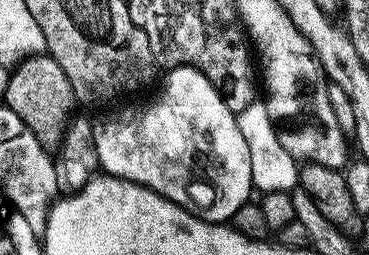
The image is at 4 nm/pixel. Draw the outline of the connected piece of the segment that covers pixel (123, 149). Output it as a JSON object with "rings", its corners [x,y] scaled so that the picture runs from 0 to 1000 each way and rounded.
{"rings":[[[463,267],[444,286],[447,333],[407,424],[328,424],[287,471],[252,490],[263,639],[276,678],[352,706],[428,753],[442,776],[531,831],[561,871],[604,878],[629,867],[648,808],[678,796],[688,765],[680,698],[680,604],[648,514],[637,443],[599,380],[599,357],[539,275]]]}

